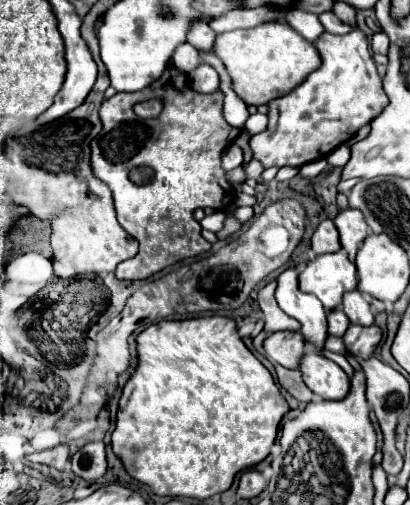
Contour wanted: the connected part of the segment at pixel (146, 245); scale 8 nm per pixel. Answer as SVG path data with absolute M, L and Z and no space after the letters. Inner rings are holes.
M170 66L168 72L160 80L156 80L156 84L152 84L152 88L144 88L134 94L118 92L116 96L104 100L100 108L100 118L104 128L100 136L92 140L92 168L94 168L94 174L112 190L118 224L140 244L140 250L132 260L124 260L116 266L118 280L150 278L152 274L180 260L196 258L212 248L210 242L206 242L200 234L202 226L196 224L194 210L208 208L208 206L226 208L234 200L234 190L226 180L226 172L220 166L220 158L224 148L236 140L240 130L236 130L224 120L222 100L224 100L224 94L220 90L212 94L200 94L188 88L186 76L178 72L174 66ZM150 98L160 98L164 102L164 110L154 120L140 120L134 114L132 106L136 102L144 102Z

